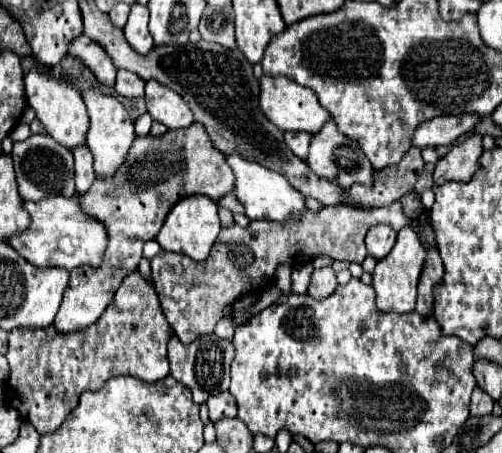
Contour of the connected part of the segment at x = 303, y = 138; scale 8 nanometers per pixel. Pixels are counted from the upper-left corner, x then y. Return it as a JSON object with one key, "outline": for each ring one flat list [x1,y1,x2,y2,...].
{"outline":[[286,131,284,133,284,143,292,149,292,153,300,159,306,159,306,153,308,153,308,145,310,145,310,133,304,133,304,131]]}

